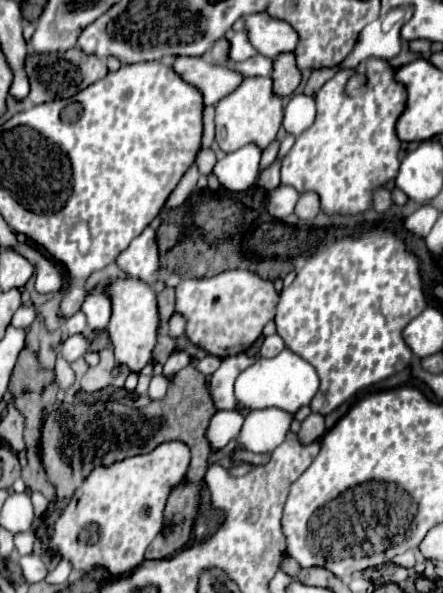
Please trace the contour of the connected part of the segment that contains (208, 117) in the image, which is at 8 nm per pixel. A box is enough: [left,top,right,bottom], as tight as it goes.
[202,106,215,148]

